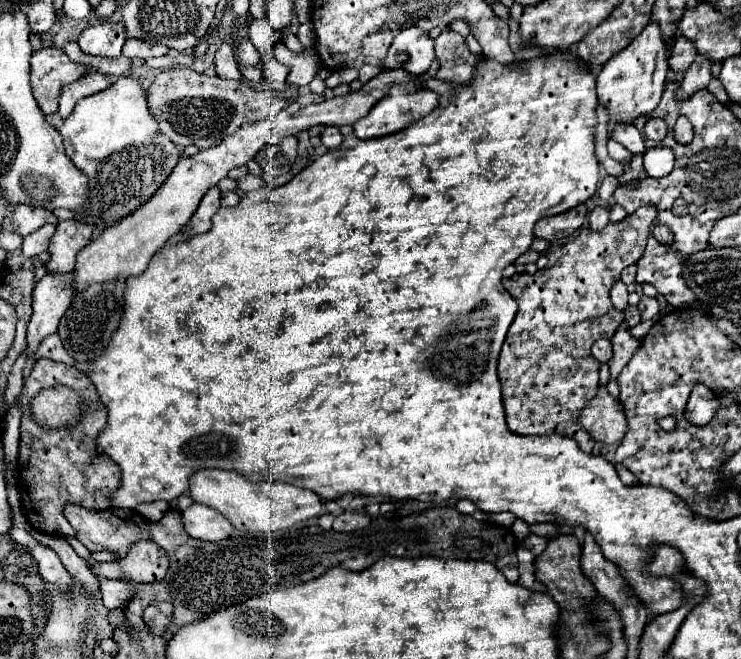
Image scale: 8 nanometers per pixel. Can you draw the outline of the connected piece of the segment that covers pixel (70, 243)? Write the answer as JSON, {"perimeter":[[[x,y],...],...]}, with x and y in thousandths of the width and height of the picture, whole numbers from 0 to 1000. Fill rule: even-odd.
{"perimeter":[[[80,335],[66,372],[69,396],[63,399],[63,411],[96,411],[101,405],[104,384],[120,372],[123,354],[123,344],[112,335]]]}

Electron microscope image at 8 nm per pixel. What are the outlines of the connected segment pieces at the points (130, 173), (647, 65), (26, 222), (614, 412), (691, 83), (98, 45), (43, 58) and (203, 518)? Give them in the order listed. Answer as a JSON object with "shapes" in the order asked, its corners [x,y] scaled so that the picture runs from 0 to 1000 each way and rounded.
{"shapes":[[[[161,117],[147,135],[109,150],[101,159],[96,178],[85,184],[80,202],[85,208],[90,238],[107,259],[112,259],[120,269],[123,284],[120,317],[134,320],[136,329],[150,338],[193,311],[223,278],[223,272],[242,244],[242,223],[233,220],[228,208],[212,199],[212,187],[198,162],[196,135],[179,117]]],[[[879,32],[852,65],[849,74],[841,74],[827,90],[822,90],[811,111],[806,114],[806,147],[822,165],[822,199],[833,187],[852,187],[857,178],[879,171],[895,144],[897,111],[903,105],[900,74],[892,59],[892,44]]],[[[23,311],[15,323],[15,347],[26,357],[42,357],[47,347],[58,344],[61,338],[77,338],[77,329],[55,314]]],[[[808,587],[806,602],[781,627],[779,639],[789,648],[798,666],[816,675],[835,672],[846,654],[846,636],[838,612],[835,605],[825,602],[816,587]]],[[[946,80],[938,86],[938,93],[933,96],[933,102],[927,105],[922,123],[919,123],[919,135],[914,141],[916,150],[927,150],[933,141],[951,135],[954,126],[960,120],[960,99],[957,93],[951,93],[951,86],[946,86]]],[[[131,32],[123,41],[115,41],[107,53],[107,71],[112,80],[136,83],[136,86],[161,86],[169,65],[169,41],[163,35]]],[[[63,71],[45,77],[42,86],[42,129],[45,144],[61,175],[77,168],[82,135],[109,114],[117,114],[120,102],[109,96],[99,96],[82,74]]],[[[260,763],[244,781],[247,781],[252,809],[263,818],[298,821],[298,818],[309,815],[317,803],[298,778],[293,778],[290,772],[279,769],[279,766],[271,766],[271,763]]]]}

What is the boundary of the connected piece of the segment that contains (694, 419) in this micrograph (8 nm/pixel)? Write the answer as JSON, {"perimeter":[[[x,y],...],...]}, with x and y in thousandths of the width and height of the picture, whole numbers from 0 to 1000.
{"perimeter":[[[938,584],[926,618],[926,636],[934,645],[951,646],[970,621],[970,602],[954,584]]]}

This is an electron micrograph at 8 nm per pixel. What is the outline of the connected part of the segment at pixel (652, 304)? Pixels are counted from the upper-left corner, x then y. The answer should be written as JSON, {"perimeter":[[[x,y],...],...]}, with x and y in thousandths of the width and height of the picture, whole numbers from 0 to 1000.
{"perimeter":[[[865,448],[860,466],[862,466],[862,472],[865,472],[868,487],[870,487],[870,484],[881,484],[881,481],[889,475],[889,460],[887,460],[887,454],[873,451],[873,448]]]}

